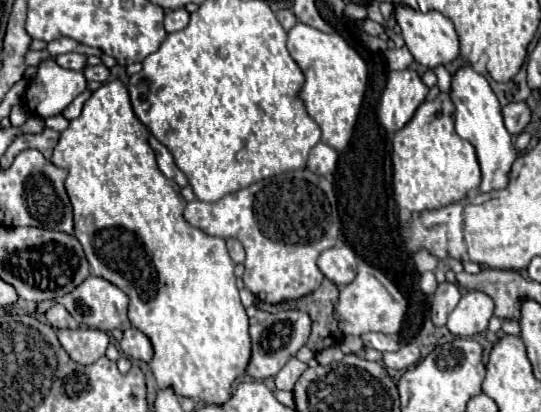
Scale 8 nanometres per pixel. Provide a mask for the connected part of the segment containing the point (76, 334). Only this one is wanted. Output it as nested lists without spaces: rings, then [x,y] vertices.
[[[56,329],[58,341],[64,351],[82,365],[90,365],[100,359],[108,349],[108,335],[100,329]]]

